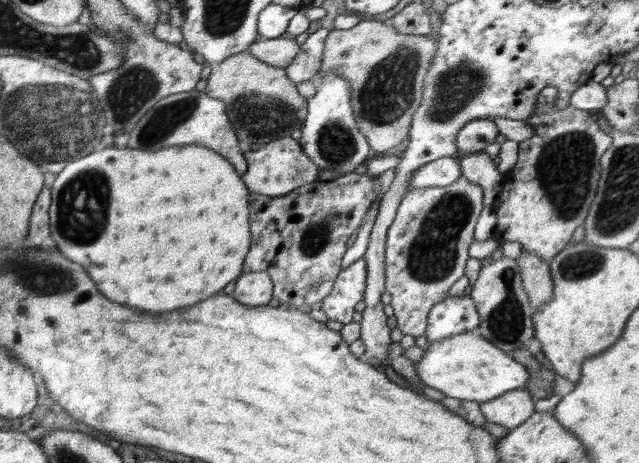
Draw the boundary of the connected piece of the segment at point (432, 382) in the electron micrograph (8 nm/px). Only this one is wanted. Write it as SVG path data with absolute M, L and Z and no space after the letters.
M475 331L427 344L423 356L415 362L415 370L421 382L447 397L479 404L513 390L525 389L524 384L529 380L529 371L523 364Z

